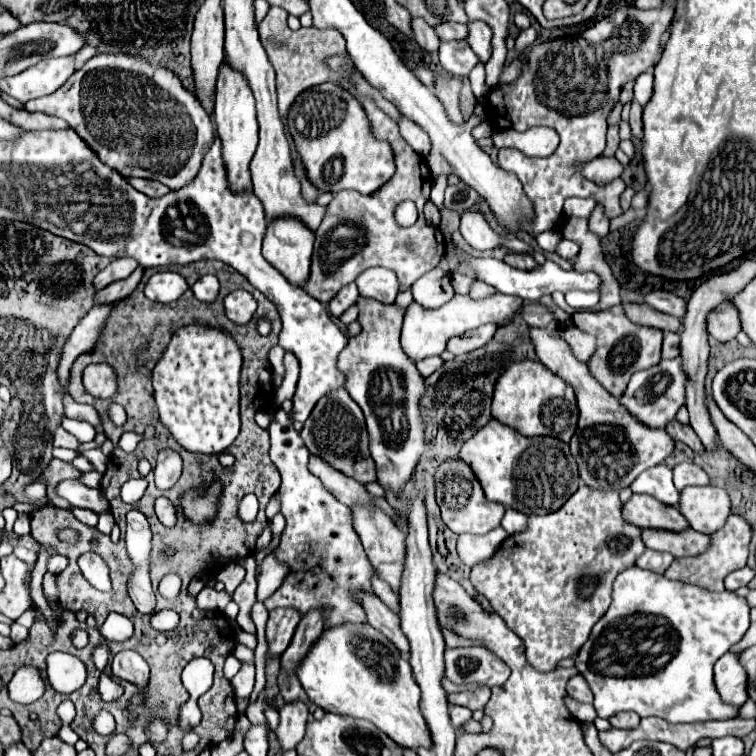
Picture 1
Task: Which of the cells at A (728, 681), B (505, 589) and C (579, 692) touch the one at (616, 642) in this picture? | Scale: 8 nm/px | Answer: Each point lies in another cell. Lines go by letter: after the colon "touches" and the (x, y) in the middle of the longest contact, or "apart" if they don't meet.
A: touches (715, 683)
B: touches (606, 610)
C: touches (588, 685)

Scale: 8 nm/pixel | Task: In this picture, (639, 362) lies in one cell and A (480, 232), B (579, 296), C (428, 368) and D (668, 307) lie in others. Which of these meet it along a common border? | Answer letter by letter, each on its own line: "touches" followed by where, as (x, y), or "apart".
A: apart
B: touches (585, 310)
C: apart
D: apart

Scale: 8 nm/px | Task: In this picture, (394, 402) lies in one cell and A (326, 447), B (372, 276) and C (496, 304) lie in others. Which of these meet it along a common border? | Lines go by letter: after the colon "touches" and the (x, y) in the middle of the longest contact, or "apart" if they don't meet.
A: touches (365, 428)
B: touches (376, 299)
C: touches (399, 339)

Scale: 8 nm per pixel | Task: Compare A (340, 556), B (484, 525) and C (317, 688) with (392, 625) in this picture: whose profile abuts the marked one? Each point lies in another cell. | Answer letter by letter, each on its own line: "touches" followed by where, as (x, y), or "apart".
A: touches (360, 603)
B: apart
C: touches (387, 638)

